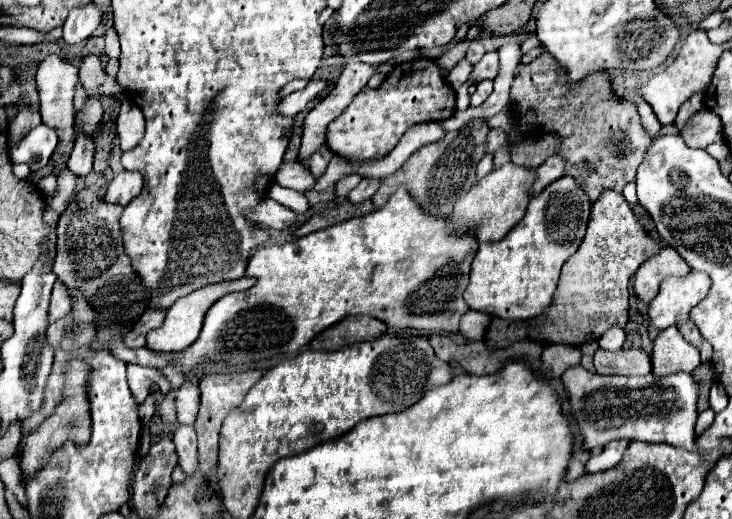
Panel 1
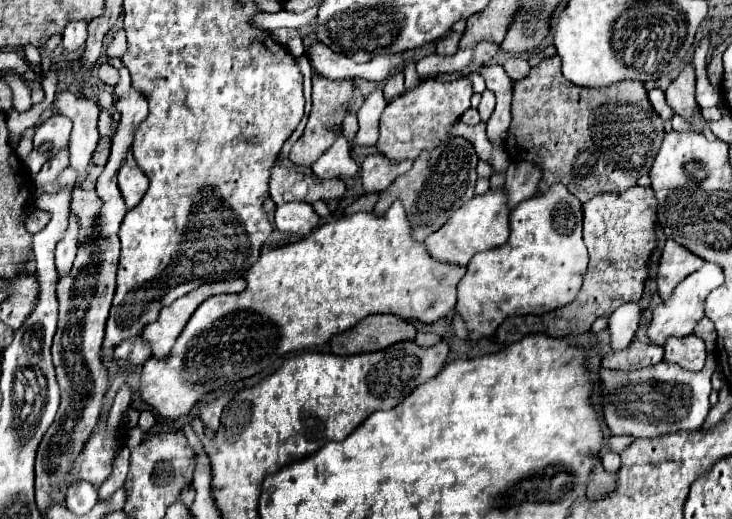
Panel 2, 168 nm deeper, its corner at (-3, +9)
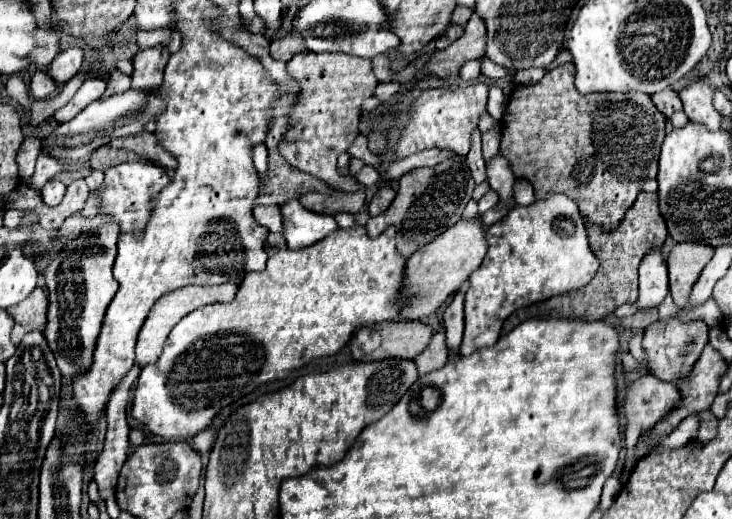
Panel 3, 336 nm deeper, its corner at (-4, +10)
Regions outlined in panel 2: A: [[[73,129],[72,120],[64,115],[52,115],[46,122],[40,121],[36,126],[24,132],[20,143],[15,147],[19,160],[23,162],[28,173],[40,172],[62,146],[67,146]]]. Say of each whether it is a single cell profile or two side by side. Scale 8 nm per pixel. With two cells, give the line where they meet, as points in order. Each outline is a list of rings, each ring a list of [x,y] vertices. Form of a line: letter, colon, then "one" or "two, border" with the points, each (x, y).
A: two, border (35, 126), (32, 135), (32, 148), (23, 161)

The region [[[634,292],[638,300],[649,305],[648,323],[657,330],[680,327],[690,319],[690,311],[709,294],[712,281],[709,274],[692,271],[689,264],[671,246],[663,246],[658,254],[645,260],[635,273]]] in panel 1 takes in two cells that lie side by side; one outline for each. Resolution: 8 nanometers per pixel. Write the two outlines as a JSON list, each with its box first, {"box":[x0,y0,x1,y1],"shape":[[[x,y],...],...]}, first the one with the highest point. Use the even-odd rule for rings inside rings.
[{"box":[634,246,692,302],"shape":[[[663,246],[658,254],[645,260],[635,273],[634,292],[638,300],[652,302],[660,292],[660,286],[669,277],[683,277],[692,272],[689,264],[671,246]]]},{"box":[648,271,711,331],"shape":[[[699,271],[665,279],[658,296],[648,304],[648,323],[660,331],[680,327],[690,319],[691,309],[709,294],[711,286],[709,274]]]}]

